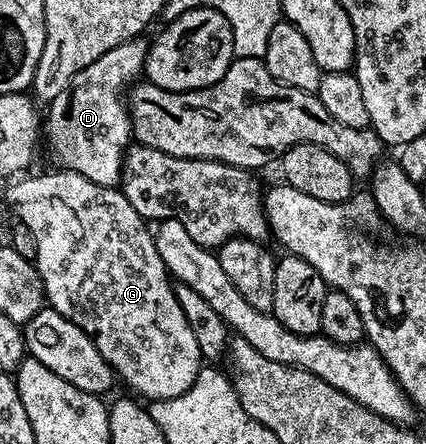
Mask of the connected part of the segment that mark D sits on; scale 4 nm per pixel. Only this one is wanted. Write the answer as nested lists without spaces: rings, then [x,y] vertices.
[[[136,37],[109,49],[109,53],[101,53],[93,65],[85,65],[83,71],[69,81],[69,85],[57,93],[55,100],[48,102],[45,109],[45,147],[51,154],[51,159],[56,168],[64,171],[75,171],[81,177],[87,178],[94,185],[118,188],[123,177],[123,157],[128,147],[132,146],[133,136],[131,133],[131,112],[128,104],[119,100],[119,94],[126,92],[129,85],[144,74],[147,66],[148,40]]]

